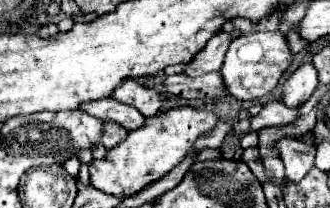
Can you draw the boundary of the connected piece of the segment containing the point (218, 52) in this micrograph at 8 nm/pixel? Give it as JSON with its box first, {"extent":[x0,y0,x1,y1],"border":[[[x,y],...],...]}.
{"extent":[184,31,240,77],"border":[[[222,31],[216,37],[212,37],[212,41],[208,41],[208,45],[184,67],[184,75],[188,75],[188,77],[200,77],[200,75],[218,71],[222,67],[224,53],[226,53],[230,41],[234,37],[238,37],[238,35],[240,35],[240,31],[234,31],[234,35]]]}

